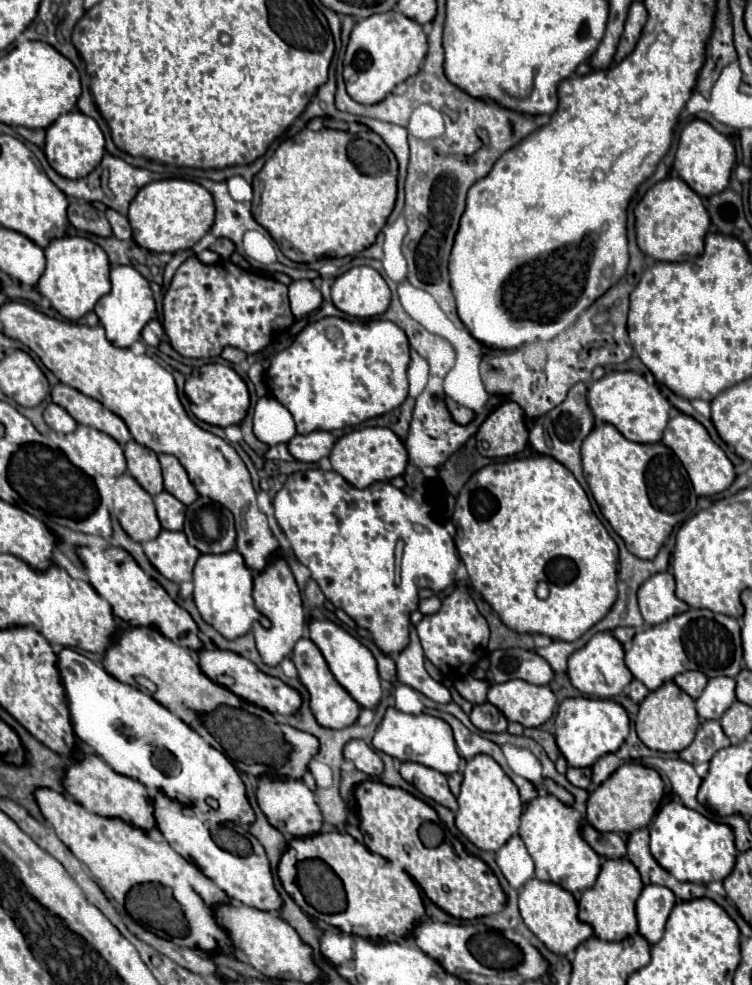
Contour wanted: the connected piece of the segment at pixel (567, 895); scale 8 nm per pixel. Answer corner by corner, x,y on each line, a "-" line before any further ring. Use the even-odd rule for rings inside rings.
532,877
520,891
520,913
528,929
544,941
544,945
552,953
566,955
572,949
576,949
580,943
584,943
588,937
594,935
592,927
584,921
578,919
578,903
570,891
566,891
562,885
550,883
550,881
540,881

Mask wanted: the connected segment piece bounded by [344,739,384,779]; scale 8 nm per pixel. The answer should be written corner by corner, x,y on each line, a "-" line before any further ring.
356,739
356,741
350,741
346,747
344,747
344,757
348,761
352,761
356,765
358,771
366,773
368,777
378,777
382,771
384,771
384,765
382,765
382,759
378,757
378,753
374,753
372,747
368,747
364,741

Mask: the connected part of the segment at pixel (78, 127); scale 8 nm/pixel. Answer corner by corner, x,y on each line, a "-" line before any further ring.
70,111
60,121
52,123
46,129
44,153
48,163
58,175
66,179
80,179
80,177
86,177
96,165
100,165
104,155
104,135
92,117
80,111

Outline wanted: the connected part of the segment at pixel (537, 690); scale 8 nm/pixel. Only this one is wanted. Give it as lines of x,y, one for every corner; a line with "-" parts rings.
522,679
496,683
488,689
488,703
498,707
508,721
538,727
554,715
556,697
548,685
530,685

